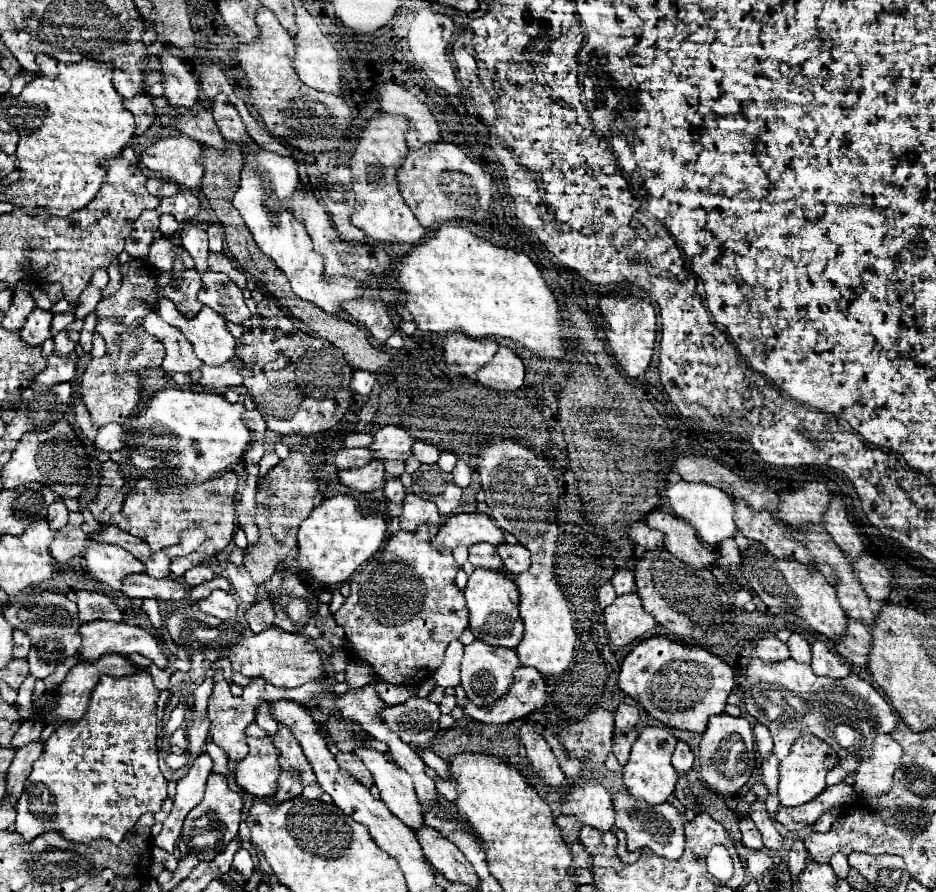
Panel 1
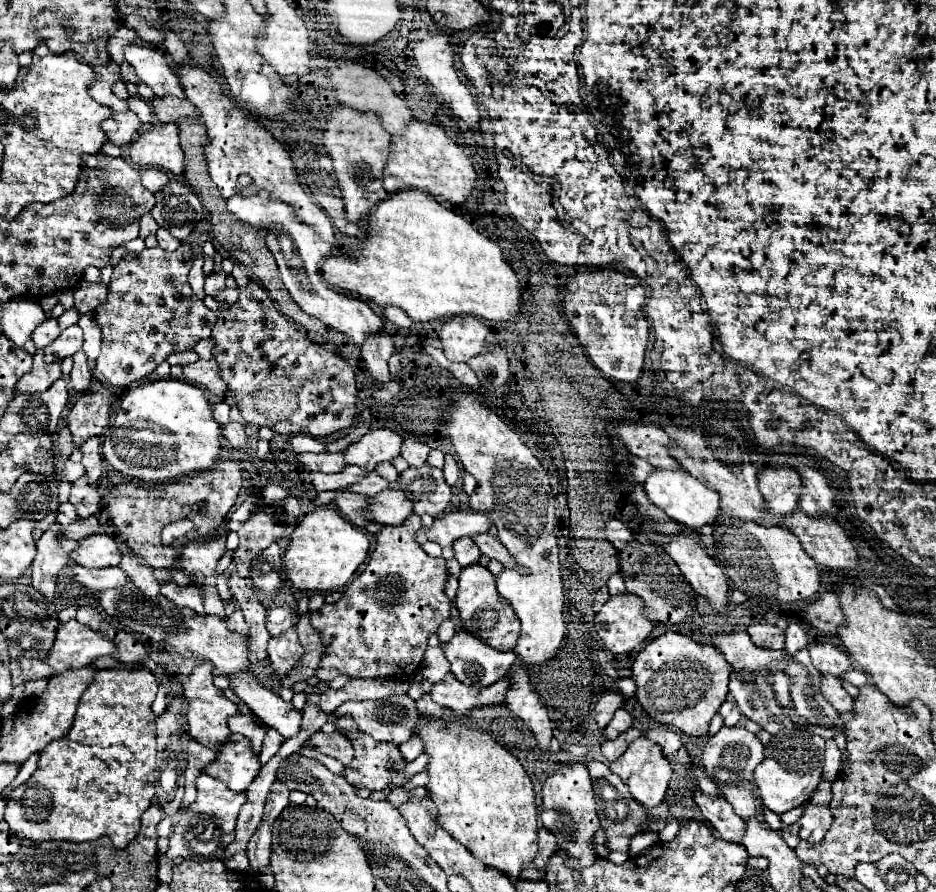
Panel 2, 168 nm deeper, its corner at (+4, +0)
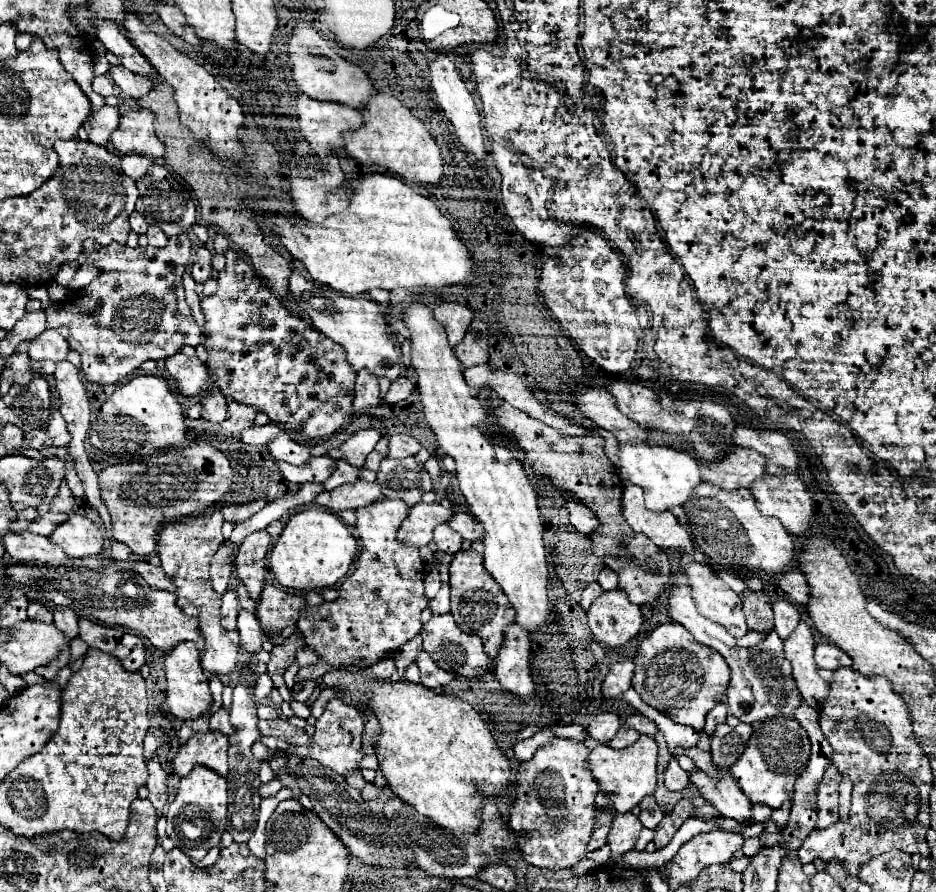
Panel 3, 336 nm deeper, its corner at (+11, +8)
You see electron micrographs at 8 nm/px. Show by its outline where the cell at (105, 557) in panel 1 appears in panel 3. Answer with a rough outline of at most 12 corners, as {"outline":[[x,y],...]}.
{"outline":[[72,513],[48,539],[68,557],[98,555],[102,531]]}

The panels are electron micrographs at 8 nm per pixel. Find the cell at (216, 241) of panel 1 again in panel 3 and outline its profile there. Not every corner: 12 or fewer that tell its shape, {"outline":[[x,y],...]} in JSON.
{"outline":[[200,247],[190,275],[196,283],[212,277],[212,255]]}

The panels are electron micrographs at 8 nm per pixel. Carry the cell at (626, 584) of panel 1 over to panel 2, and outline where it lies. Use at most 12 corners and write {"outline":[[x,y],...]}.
{"outline":[[621,573],[609,577],[607,587],[611,595],[625,593],[625,581]]}

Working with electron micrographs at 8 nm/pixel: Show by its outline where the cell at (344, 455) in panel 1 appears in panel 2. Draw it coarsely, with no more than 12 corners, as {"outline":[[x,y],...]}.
{"outline":[[299,453],[309,471],[337,473],[343,453]]}

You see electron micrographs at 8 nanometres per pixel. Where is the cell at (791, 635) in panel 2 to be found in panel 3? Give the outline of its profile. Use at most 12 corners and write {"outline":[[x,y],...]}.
{"outline":[[776,599],[774,631],[788,639],[800,621],[798,609]]}

